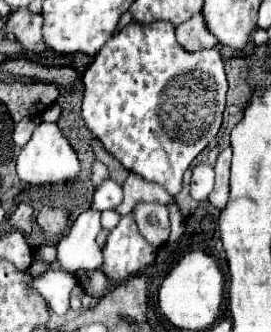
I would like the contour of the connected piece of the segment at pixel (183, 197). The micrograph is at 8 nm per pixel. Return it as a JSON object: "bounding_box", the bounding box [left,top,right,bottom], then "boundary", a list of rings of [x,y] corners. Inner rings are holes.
{"bounding_box":[175,169,197,217],"boundary":[[[187,169],[187,171],[183,173],[183,187],[181,187],[181,191],[175,195],[175,203],[177,203],[177,207],[179,207],[179,211],[181,211],[183,217],[191,215],[191,213],[197,209],[197,203],[195,203],[195,201],[191,199],[191,195],[189,195],[189,179],[191,179],[191,171]]]}

